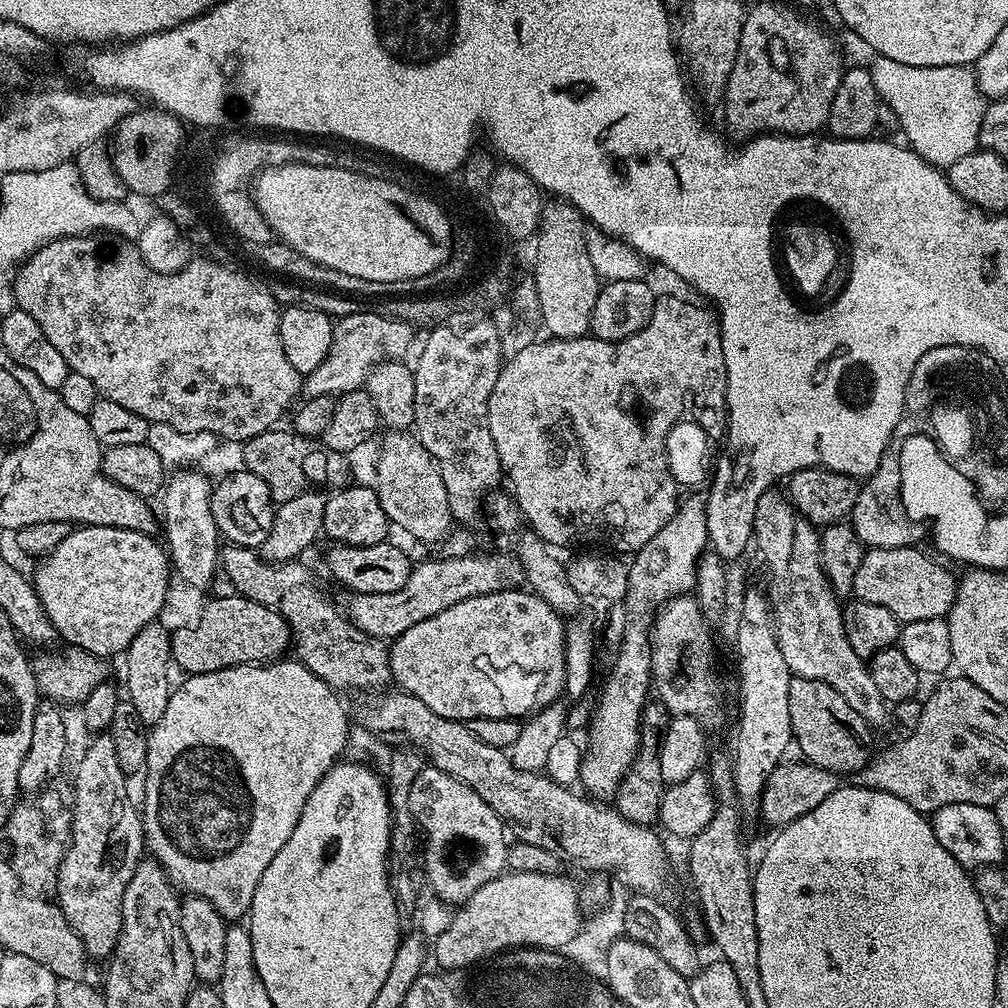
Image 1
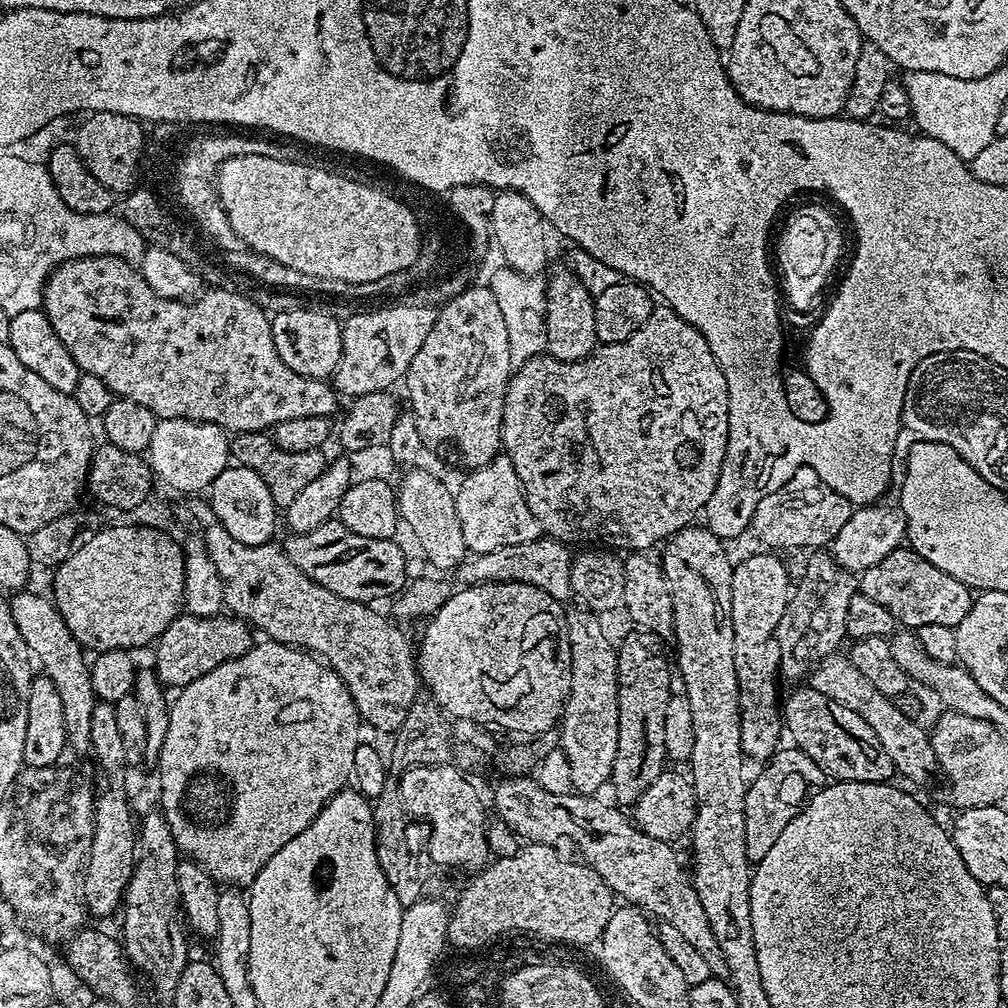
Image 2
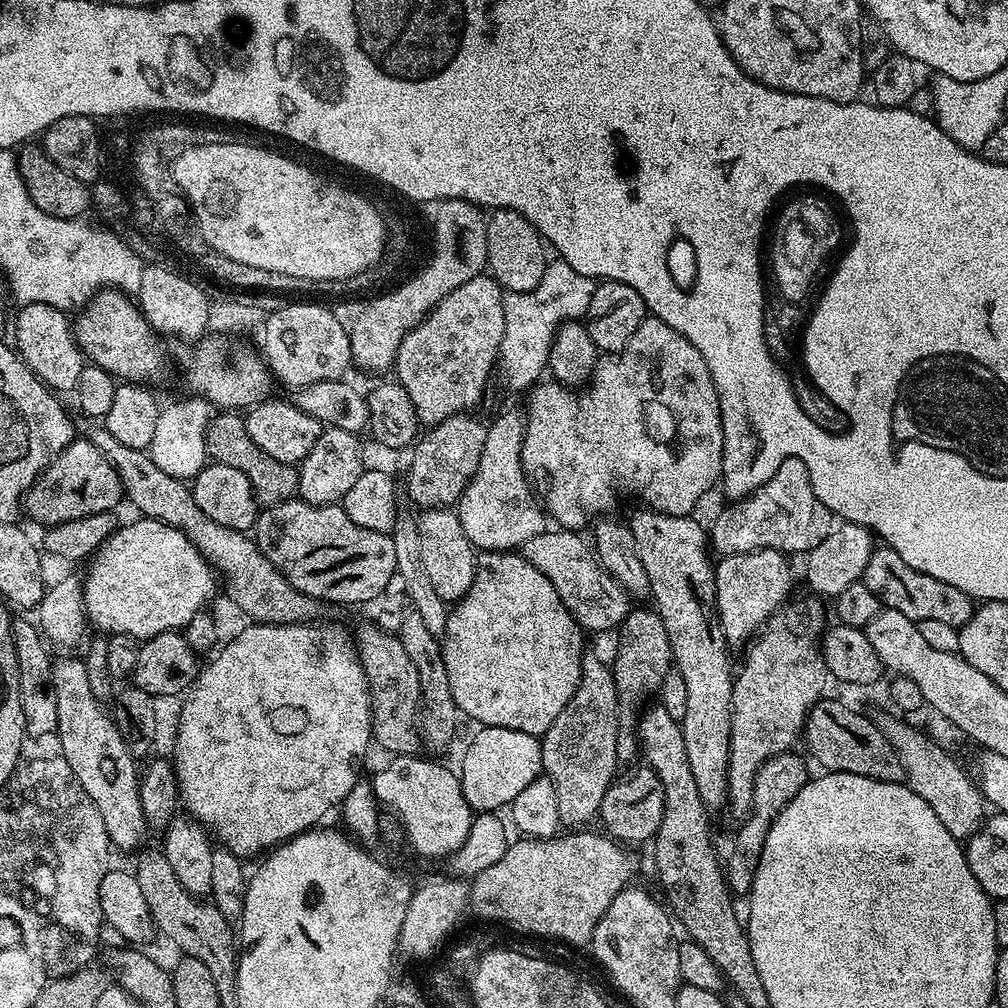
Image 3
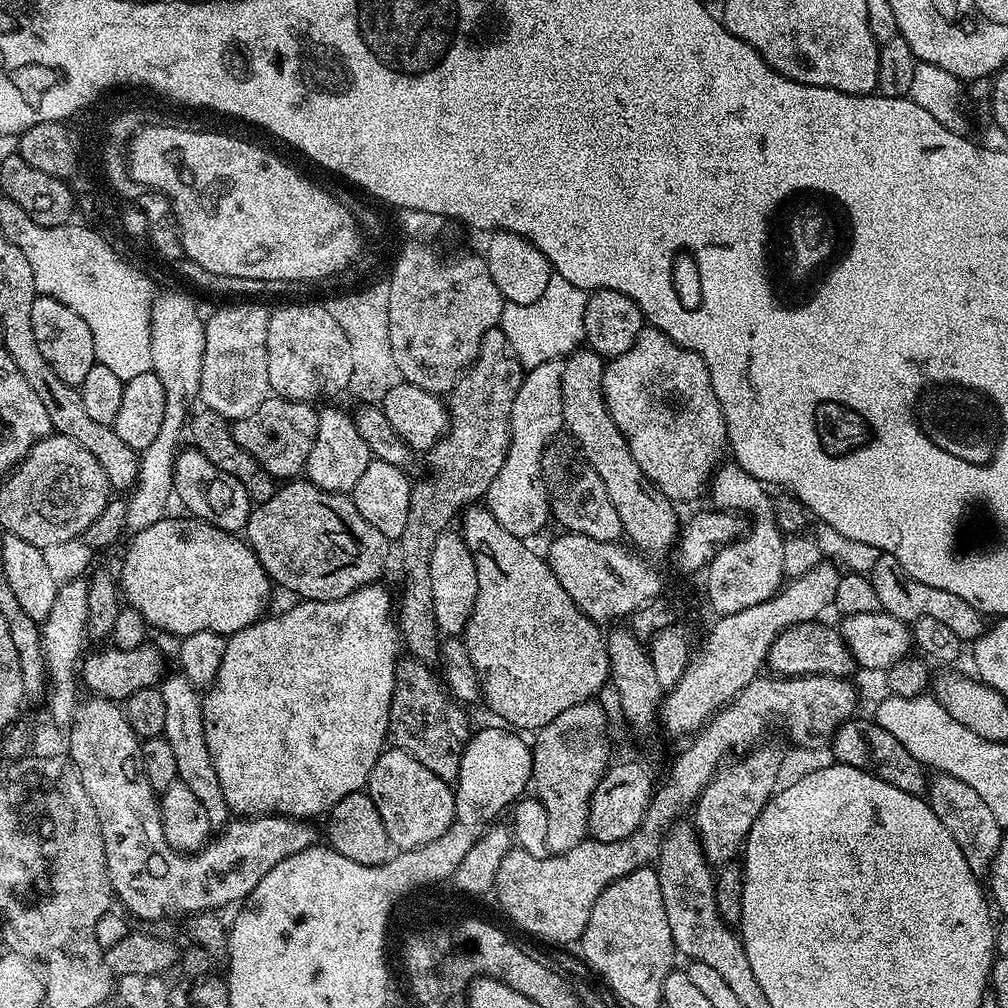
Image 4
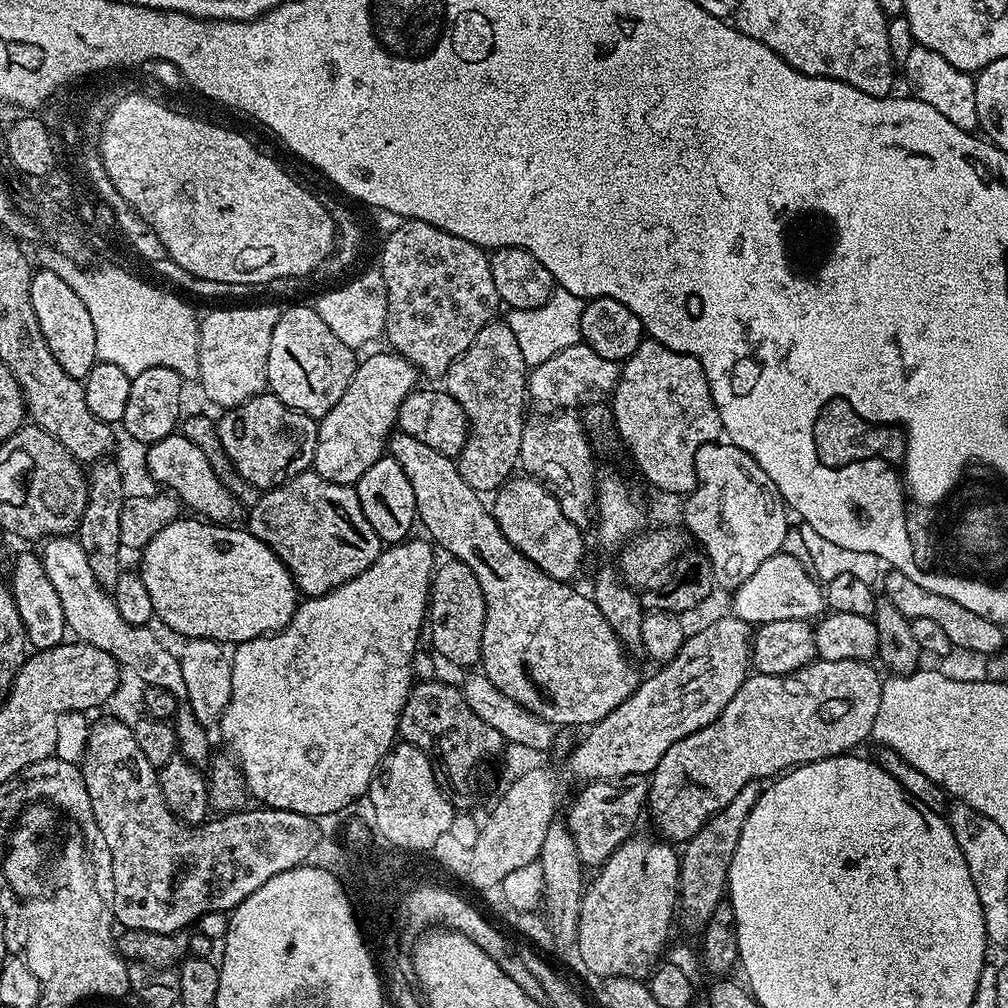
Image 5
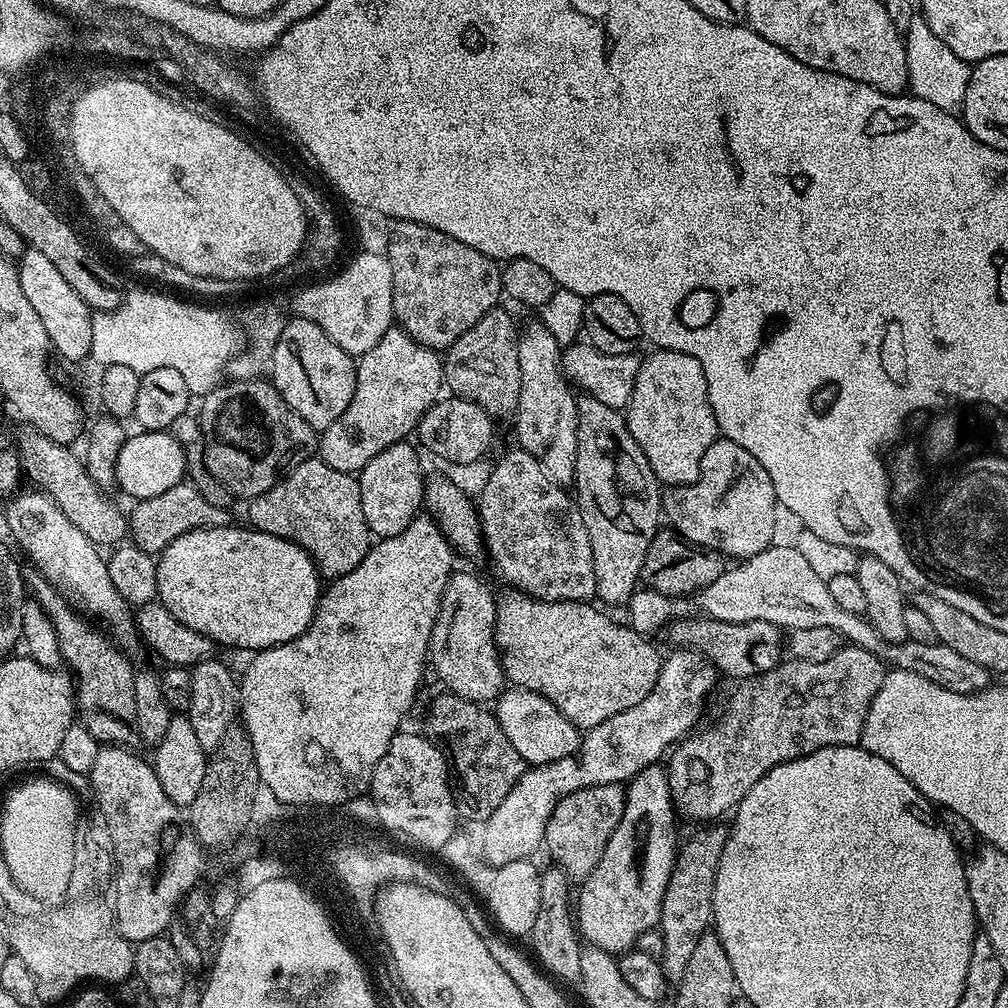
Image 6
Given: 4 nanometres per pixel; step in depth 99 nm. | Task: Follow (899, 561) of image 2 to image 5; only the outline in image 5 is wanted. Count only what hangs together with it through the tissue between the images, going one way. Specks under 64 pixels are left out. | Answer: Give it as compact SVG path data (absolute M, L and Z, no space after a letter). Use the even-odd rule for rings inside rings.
M895 570L885 571L882 576L883 584L883 599L894 602L894 607L902 610L907 620L934 618L934 623L946 633L946 638L950 638L953 649L960 651L961 648L964 652L977 652L978 655L984 656L983 658L988 658L1005 647L1006 632L999 624L990 622L990 618L982 618L982 614L973 614L971 610L966 610L966 606L953 602L951 598L942 598L942 594L925 590L923 586L918 586L918 582L906 578L906 574Z

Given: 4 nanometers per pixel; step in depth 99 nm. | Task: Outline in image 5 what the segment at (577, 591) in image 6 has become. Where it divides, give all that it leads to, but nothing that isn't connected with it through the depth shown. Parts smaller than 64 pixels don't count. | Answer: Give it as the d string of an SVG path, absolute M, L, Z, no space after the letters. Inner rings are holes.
M516 474L503 484L495 493L490 507L492 517L498 522L502 534L506 534L508 541L518 549L523 556L530 558L550 578L565 582L575 581L575 576L580 572L580 563L584 560L584 535L585 533L566 514L562 514L562 506L552 497L552 493L544 489L539 480L533 480L527 474Z

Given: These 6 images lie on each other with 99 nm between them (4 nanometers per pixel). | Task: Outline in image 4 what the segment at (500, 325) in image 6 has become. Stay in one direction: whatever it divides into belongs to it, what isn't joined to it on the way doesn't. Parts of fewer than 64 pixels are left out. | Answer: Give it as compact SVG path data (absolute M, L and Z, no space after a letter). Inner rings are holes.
M497 326L486 330L476 361L462 373L460 381L452 387L447 397L448 431L426 456L432 476L425 480L417 479L412 485L412 493L408 495L410 514L406 514L406 530L402 530L398 541L400 552L404 555L404 594L398 598L398 627L407 655L419 664L436 666L442 660L442 637L434 618L434 590L430 590L430 550L434 550L434 542L451 525L448 523L452 519L455 521L465 508L475 505L488 492L494 474L502 470L510 438L510 408L514 406L514 398L518 394L518 386L522 386L525 371L501 328Z

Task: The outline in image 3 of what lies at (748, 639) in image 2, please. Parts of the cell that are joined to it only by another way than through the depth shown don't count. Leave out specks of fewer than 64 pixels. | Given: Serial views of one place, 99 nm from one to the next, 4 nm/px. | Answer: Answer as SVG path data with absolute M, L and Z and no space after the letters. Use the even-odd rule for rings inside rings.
M759 548L756 552L743 552L740 556L725 556L716 564L716 612L720 615L722 634L728 639L729 649L743 649L789 599L792 568L788 560L789 557L783 552L775 552L773 548Z

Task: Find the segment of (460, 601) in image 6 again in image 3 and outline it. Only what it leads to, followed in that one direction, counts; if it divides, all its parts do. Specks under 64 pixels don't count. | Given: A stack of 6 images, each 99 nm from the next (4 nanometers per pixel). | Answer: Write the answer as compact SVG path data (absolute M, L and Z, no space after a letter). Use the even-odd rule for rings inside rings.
M451 507L429 508L419 517L418 523L422 538L422 566L426 566L430 586L438 590L445 602L459 602L476 580L477 549L472 547L470 538L466 538L460 517Z

